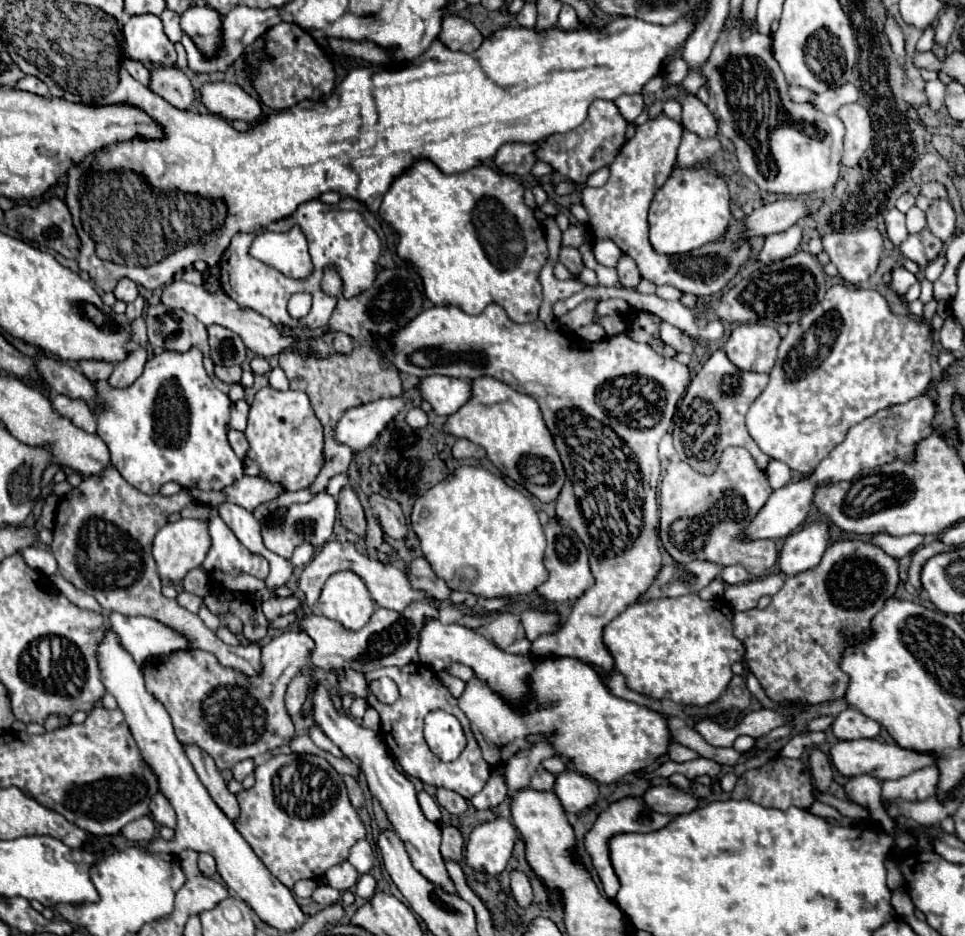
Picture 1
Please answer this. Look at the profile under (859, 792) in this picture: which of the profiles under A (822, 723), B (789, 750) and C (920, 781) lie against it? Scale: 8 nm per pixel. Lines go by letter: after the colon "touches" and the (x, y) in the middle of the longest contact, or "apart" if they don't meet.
A: apart
B: apart
C: touches (880, 793)

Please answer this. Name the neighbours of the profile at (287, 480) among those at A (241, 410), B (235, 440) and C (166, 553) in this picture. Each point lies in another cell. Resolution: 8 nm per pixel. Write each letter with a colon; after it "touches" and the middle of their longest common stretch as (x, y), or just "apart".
A: touches (247, 418)
B: touches (247, 442)
C: apart

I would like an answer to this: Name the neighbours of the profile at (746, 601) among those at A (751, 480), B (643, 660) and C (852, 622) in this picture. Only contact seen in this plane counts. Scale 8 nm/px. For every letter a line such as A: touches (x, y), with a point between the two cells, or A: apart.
A: touches (760, 577)
B: touches (728, 606)
C: touches (744, 609)

